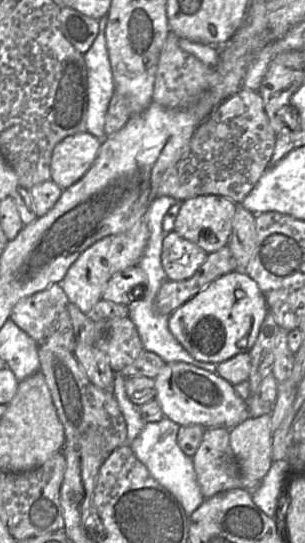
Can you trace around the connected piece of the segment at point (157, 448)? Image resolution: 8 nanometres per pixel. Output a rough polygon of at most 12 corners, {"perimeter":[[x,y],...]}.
{"perimeter":[[147,422],[128,444],[190,516],[205,498],[180,425]]}

